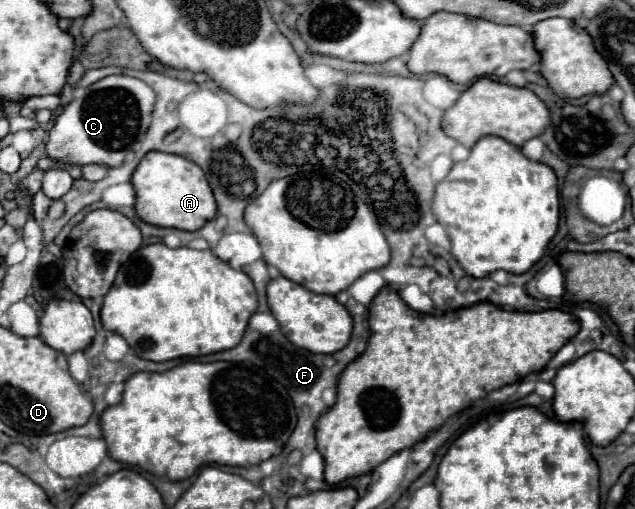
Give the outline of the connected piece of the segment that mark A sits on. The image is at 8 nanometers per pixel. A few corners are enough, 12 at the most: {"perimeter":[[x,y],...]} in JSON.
{"perimeter":[[148,152],[132,176],[148,224],[200,230],[216,216],[202,168]]}

